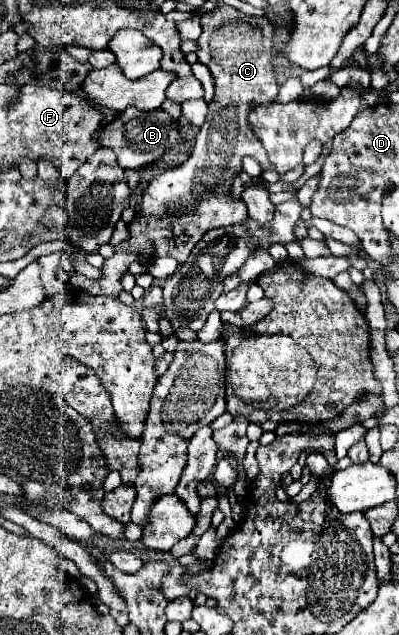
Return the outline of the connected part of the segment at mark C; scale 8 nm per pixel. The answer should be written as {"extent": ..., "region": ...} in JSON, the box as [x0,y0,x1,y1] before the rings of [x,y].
{"extent":[69,18,279,296],"region":[[[257,18],[257,22],[263,28],[257,28],[249,22],[233,20],[229,24],[229,52],[215,50],[213,56],[199,56],[199,60],[211,70],[215,96],[209,102],[207,118],[197,134],[197,144],[191,158],[185,164],[159,174],[147,184],[147,190],[141,196],[141,206],[135,212],[135,218],[127,224],[131,238],[115,246],[115,254],[103,262],[101,278],[95,280],[73,274],[69,282],[75,290],[93,296],[117,296],[123,290],[121,276],[129,270],[133,262],[171,256],[179,264],[183,264],[193,246],[209,230],[247,222],[247,206],[243,204],[243,200],[231,196],[231,184],[237,172],[243,170],[243,156],[265,156],[263,144],[253,134],[249,112],[259,106],[271,106],[279,90],[275,68],[271,64],[273,26],[267,18]]]}

